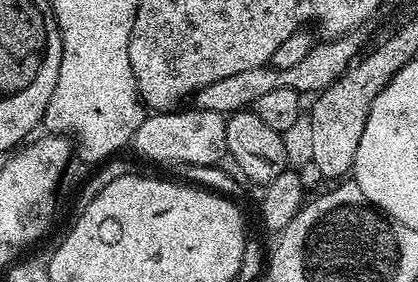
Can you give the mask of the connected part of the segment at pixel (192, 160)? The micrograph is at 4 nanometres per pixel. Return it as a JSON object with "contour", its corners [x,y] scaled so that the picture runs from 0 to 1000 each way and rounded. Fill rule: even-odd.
{"contour":[[[464,383],[416,397],[361,397],[344,415],[337,454],[313,486],[311,528],[323,528],[361,574],[440,574],[447,589],[514,589],[543,546],[538,454],[543,418],[519,397]]]}

